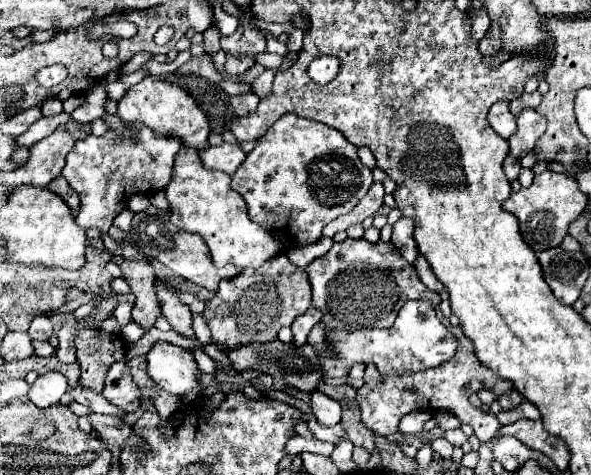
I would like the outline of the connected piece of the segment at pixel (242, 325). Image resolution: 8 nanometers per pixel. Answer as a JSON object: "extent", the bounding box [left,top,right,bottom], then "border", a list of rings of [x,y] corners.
{"extent":[203,254,311,352],"border":[[[285,254],[265,262],[259,270],[243,268],[235,278],[219,282],[217,292],[205,300],[203,318],[211,330],[211,340],[223,344],[225,352],[253,342],[273,342],[281,326],[291,322],[311,306],[311,284],[303,268],[293,266]]]}

